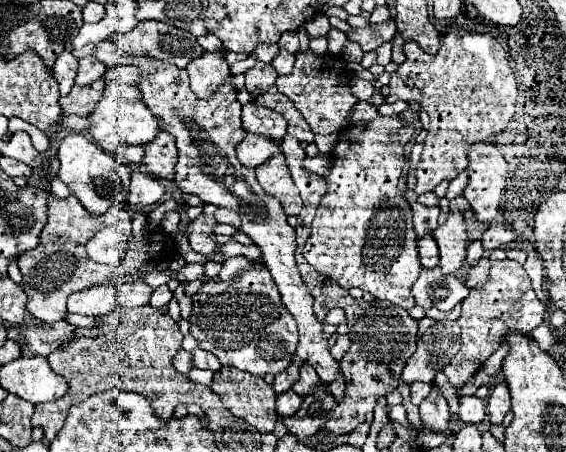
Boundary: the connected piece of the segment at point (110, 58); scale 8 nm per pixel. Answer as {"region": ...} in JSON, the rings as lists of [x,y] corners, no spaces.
{"region":[[[106,41],[106,47],[102,47],[102,43],[96,43],[96,45],[86,45],[82,49],[74,49],[72,51],[74,57],[84,57],[84,55],[92,55],[96,59],[100,59],[104,65],[128,65],[134,57],[124,57],[124,55],[118,55],[118,47],[114,47],[114,43]]]}

